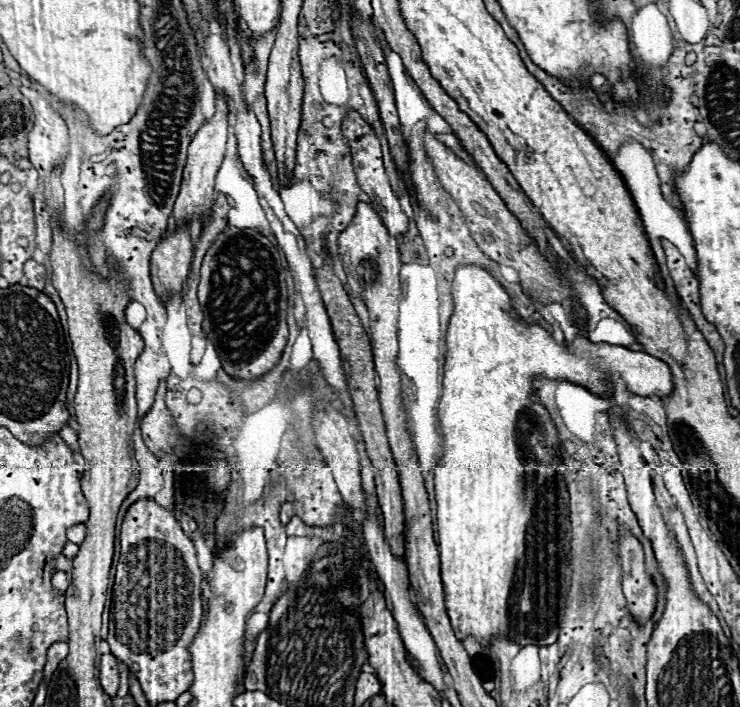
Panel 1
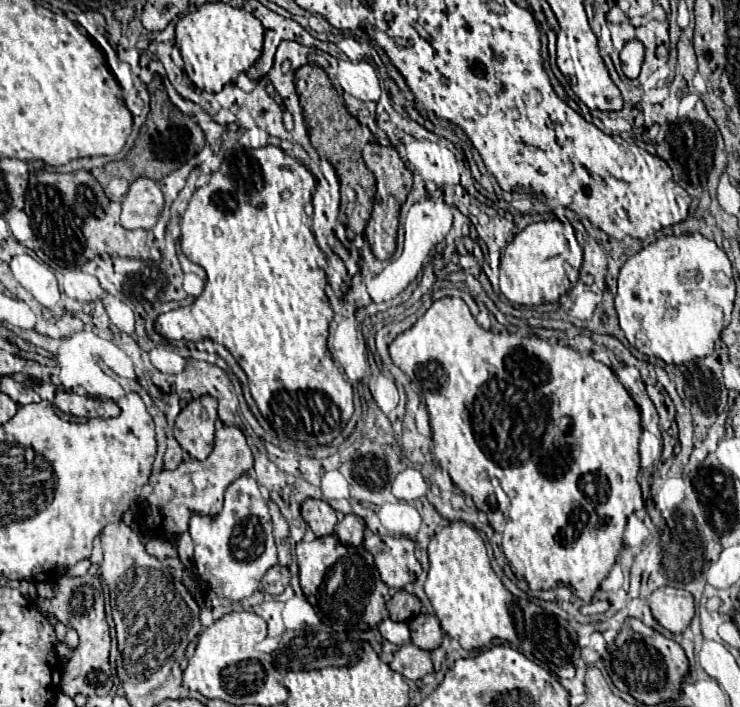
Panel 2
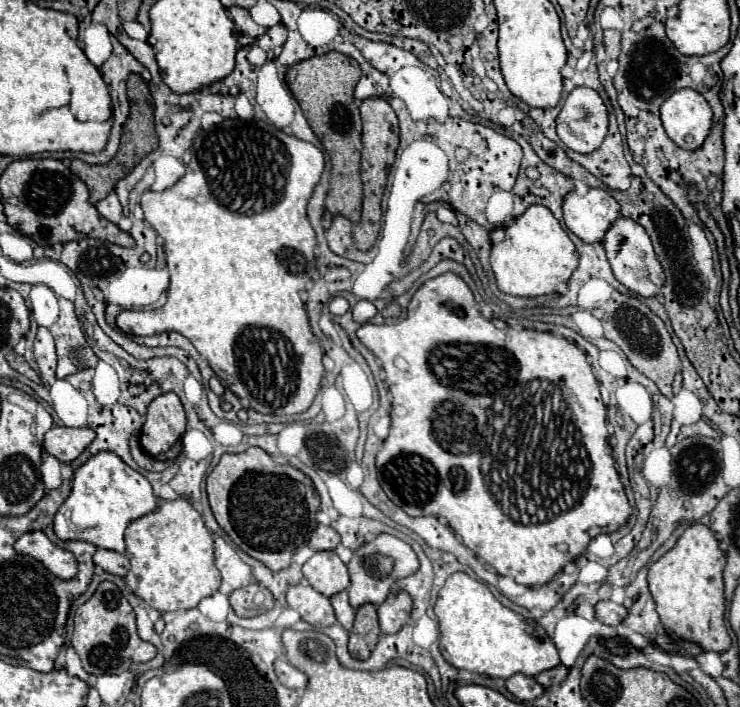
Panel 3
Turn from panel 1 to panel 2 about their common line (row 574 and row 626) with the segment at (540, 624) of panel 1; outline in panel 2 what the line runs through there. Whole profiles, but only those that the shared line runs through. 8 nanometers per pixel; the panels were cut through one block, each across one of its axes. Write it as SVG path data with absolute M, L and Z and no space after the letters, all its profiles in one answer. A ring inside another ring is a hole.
M462 520L444 526L428 544L428 560L430 570L424 584L426 596L434 606L442 630L450 638L458 638L462 648L474 650L486 646L492 638L502 638L558 678L574 676L574 644L570 642L568 632L560 628L556 616L530 600L512 596L504 588L502 580L490 566L482 536L472 526Z

